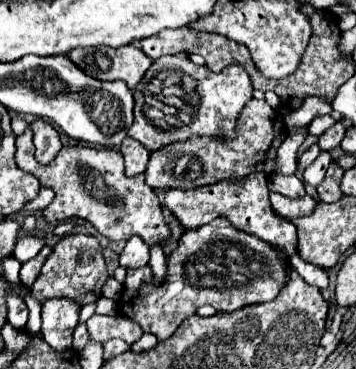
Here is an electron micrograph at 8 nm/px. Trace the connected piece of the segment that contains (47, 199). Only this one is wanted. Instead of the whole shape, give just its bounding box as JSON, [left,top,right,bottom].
[24,188,54,212]

